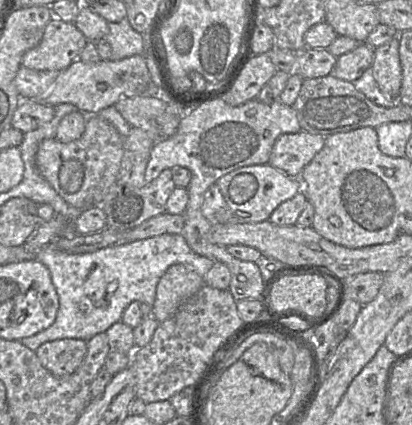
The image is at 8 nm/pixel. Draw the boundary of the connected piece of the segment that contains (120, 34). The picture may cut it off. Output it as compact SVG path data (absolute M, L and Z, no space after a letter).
M127 17L119 22L108 23L109 32L104 37L111 46L111 60L121 60L133 55L145 54L145 43L141 33L136 32Z

